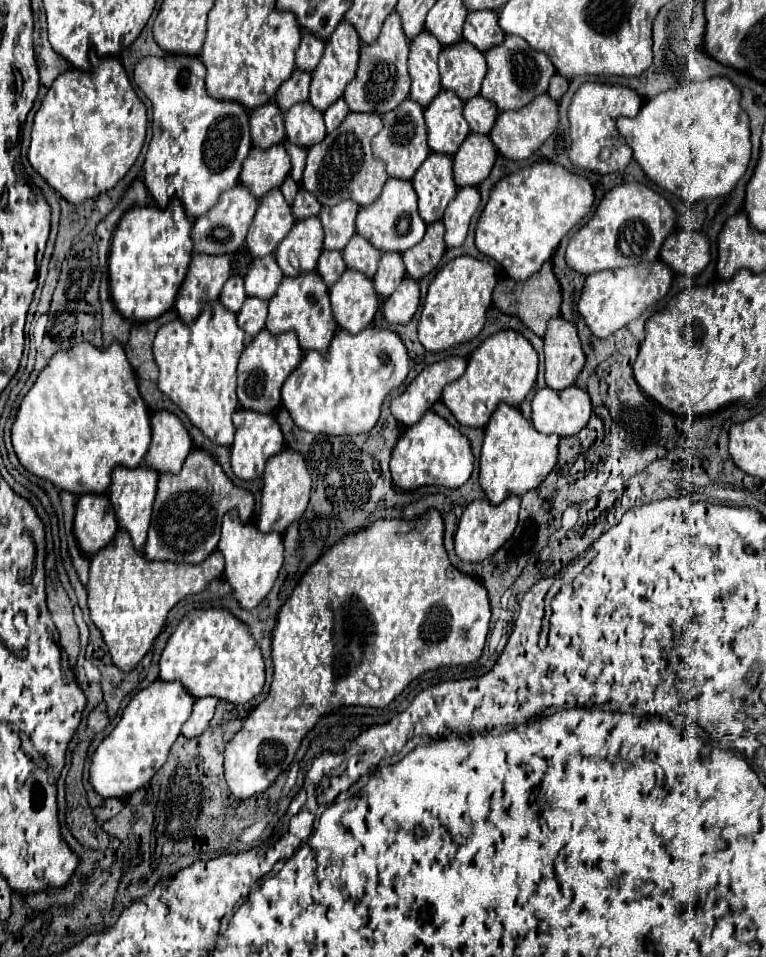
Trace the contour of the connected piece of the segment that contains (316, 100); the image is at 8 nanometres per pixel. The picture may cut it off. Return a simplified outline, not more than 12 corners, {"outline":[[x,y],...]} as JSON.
{"outline":[[340,22],[312,72],[310,104],[326,110],[356,74],[360,36]]}

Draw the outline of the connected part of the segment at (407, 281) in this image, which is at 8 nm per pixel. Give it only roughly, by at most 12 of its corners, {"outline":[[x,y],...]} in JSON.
{"outline":[[406,276],[386,298],[390,324],[406,324],[420,306],[418,280]]}

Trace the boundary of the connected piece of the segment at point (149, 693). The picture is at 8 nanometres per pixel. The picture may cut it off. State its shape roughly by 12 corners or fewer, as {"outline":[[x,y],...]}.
{"outline":[[156,680],[96,748],[90,782],[126,798],[166,762],[194,698]]}

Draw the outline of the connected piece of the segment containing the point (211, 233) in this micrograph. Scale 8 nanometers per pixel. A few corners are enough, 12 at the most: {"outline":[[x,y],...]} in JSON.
{"outline":[[242,182],[194,222],[194,252],[232,254],[258,200]]}

